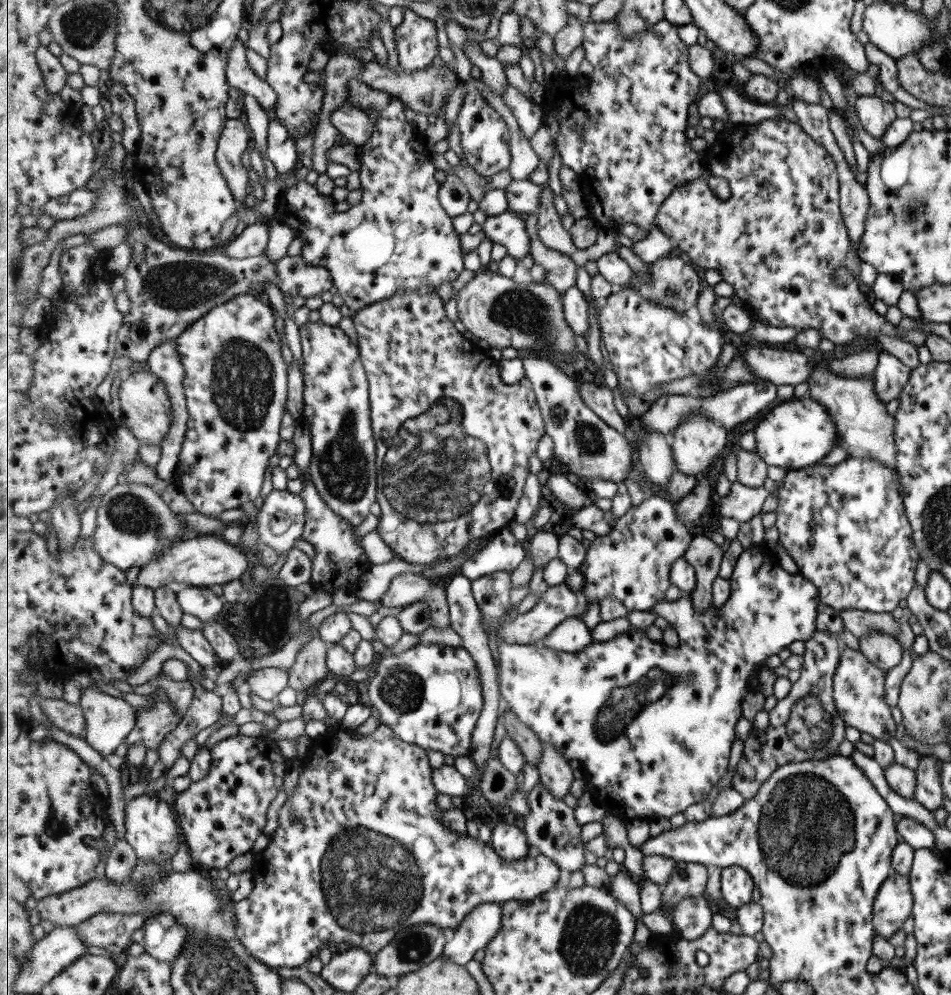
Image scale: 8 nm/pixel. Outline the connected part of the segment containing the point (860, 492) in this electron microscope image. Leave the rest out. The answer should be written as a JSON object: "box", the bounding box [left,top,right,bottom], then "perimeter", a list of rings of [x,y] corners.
{"box":[775,458,918,613],"perimeter":[[[852,458],[846,459],[835,464],[835,466],[816,466],[809,465],[803,469],[788,472],[781,486],[776,492],[777,505],[775,511],[775,528],[778,532],[778,544],[787,552],[791,560],[796,564],[798,574],[809,579],[809,582],[816,586],[819,594],[819,602],[834,608],[836,611],[855,609],[863,612],[894,612],[897,613],[897,602],[905,598],[907,593],[913,588],[913,572],[918,561],[917,551],[914,549],[912,530],[904,513],[902,505],[902,491],[896,469],[887,469],[885,465],[877,463],[871,458]]]}

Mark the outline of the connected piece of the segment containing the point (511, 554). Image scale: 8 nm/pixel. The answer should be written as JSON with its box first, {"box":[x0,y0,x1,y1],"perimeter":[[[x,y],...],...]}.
{"box":[459,526,528,580],"perimeter":[[[509,526],[494,533],[490,541],[467,559],[459,568],[459,574],[469,580],[499,571],[512,573],[528,556],[527,546],[522,543]]]}

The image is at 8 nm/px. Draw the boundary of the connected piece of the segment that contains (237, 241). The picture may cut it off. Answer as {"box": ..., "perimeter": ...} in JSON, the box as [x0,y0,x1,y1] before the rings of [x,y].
{"box":[225,224,269,258],"perimeter":[[[252,224],[230,240],[225,254],[230,258],[249,258],[265,253],[269,244],[269,230],[269,224]]]}

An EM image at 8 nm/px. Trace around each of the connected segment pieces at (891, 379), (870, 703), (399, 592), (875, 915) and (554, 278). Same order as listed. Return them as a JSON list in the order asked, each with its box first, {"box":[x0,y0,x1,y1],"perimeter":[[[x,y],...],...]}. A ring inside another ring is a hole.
[{"box":[871,350,911,403],"perimeter":[[[884,350],[878,353],[878,361],[871,374],[874,393],[882,403],[898,398],[898,394],[907,382],[911,369],[895,356]]]},{"box":[831,645,896,744],"perimeter":[[[842,645],[831,686],[833,711],[841,717],[845,727],[855,728],[860,734],[871,735],[873,741],[888,744],[895,736],[896,725],[889,707],[885,704],[884,679],[883,672],[869,664],[858,650]]]},{"box":[381,574,450,628],"perimeter":[[[400,574],[391,581],[389,590],[381,599],[384,606],[406,607],[426,602],[432,610],[431,624],[435,628],[450,626],[450,604],[446,584],[441,585],[423,575]]]},{"box":[872,871,912,940],"perimeter":[[[894,871],[879,886],[872,904],[872,927],[874,932],[881,935],[885,940],[901,929],[905,919],[910,916],[912,909],[912,896],[909,888],[908,876],[901,876]]]},{"box":[525,215,577,291],"perimeter":[[[529,215],[525,220],[525,228],[531,238],[531,256],[534,263],[541,265],[547,271],[547,283],[559,291],[567,291],[577,284],[577,263],[567,254],[549,249],[547,244],[539,239],[539,216]]]}]

